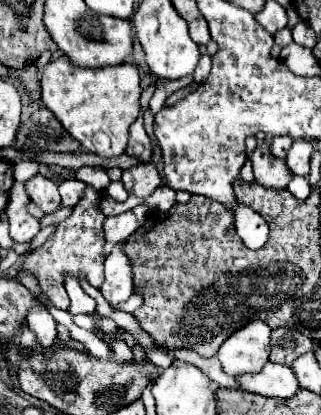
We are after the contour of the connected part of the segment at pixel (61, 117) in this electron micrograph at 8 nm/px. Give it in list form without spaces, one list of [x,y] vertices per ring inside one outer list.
[[[58,57],[44,67],[40,83],[42,103],[84,149],[104,159],[124,153],[128,129],[142,111],[140,73],[134,65],[120,63],[116,67],[106,67],[106,71],[92,71],[72,65],[66,57]]]

